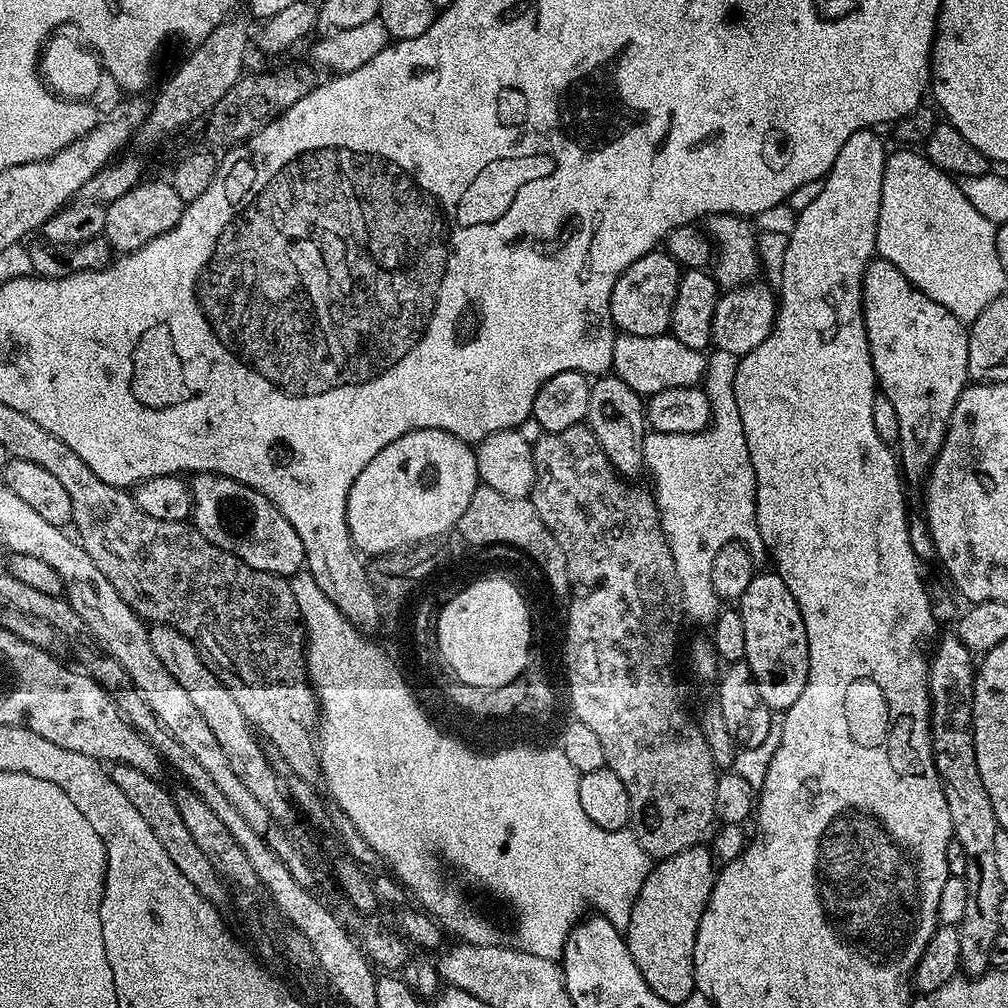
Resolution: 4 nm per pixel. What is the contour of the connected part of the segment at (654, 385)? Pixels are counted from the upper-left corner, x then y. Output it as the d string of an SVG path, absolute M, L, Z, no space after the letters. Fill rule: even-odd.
M671 334L662 336L617 335L614 342L612 372L626 386L635 390L641 398L647 398L664 390L695 388L704 380L708 370L708 356L701 349L682 346Z

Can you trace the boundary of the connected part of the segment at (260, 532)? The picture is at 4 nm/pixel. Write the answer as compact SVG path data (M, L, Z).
M210 472L193 475L190 483L194 495L194 526L210 542L214 542L222 550L234 553L242 562L254 566L254 570L272 572L276 576L292 578L297 575L295 572L299 568L305 567L302 538L298 538L294 526L290 526L290 522L286 522L286 518L274 507L270 498L258 494L258 490L254 490L234 478L218 476Z

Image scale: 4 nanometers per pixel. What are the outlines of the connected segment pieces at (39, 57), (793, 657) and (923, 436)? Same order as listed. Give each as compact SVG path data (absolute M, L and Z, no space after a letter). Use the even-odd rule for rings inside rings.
M62 19L60 24L52 28L50 40L46 44L38 44L34 50L33 71L39 75L49 99L62 105L74 106L115 106L122 82L116 74L110 74L110 60L106 60L106 53L102 52L94 42L84 40L84 32L78 26L70 26Z
M768 570L761 576L760 573L753 575L750 586L746 586L746 594L740 596L738 604L746 622L744 660L748 669L766 706L773 710L786 710L794 706L794 702L798 702L798 694L806 690L810 670L806 626L802 622L798 602L794 602L794 594L790 594L786 582L782 582L775 571Z
M879 258L873 259L864 275L864 321L879 391L890 398L898 414L898 460L907 483L916 484L923 476L925 479L931 473L937 456L944 449L944 439L948 434L948 425L952 423L954 406L970 380L968 328L965 321L954 318L946 306L938 306L934 298L919 292L905 278L902 270L898 270L889 260Z

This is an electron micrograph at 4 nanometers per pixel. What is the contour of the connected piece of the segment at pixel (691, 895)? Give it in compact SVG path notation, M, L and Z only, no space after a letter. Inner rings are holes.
M704 846L687 848L673 856L663 857L653 865L626 918L626 939L630 954L634 958L634 966L638 966L642 978L646 978L646 986L650 986L650 990L654 990L658 998L670 1002L673 1006L684 1005L696 992L694 942L698 934L698 922L702 918L704 907L708 905L718 875L717 869L712 869L712 860L714 861L713 853L708 853Z

